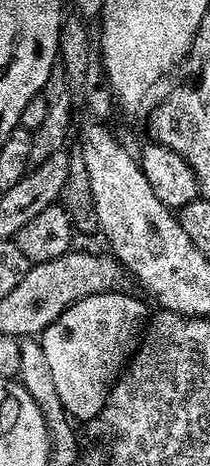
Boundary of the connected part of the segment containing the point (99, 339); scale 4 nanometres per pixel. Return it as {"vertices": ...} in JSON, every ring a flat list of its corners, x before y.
{"vertices":[[119,293,102,294,79,302,41,335,57,396,67,411,68,419,76,423,102,419,103,409,111,398,111,389,126,371,145,330,142,304]]}

